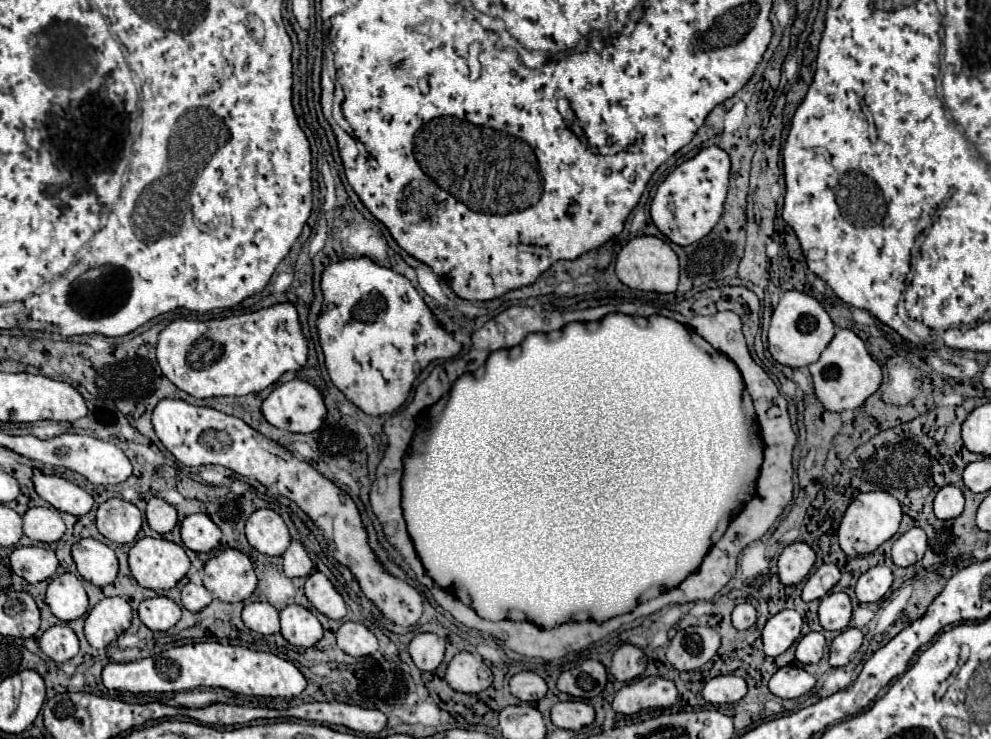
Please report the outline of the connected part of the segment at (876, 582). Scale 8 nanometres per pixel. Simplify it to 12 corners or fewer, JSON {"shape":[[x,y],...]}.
{"shape":[[883,565],[871,567],[857,579],[861,603],[879,601],[893,583]]}

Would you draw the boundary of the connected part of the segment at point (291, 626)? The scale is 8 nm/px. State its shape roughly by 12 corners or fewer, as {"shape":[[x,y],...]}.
{"shape":[[299,605],[281,611],[281,635],[295,647],[323,637],[319,619]]}

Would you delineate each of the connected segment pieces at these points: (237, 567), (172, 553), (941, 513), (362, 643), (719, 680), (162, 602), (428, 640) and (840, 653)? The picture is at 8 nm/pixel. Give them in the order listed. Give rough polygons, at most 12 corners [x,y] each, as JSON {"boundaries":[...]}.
{"boundaries":[[[219,551],[201,571],[225,603],[249,599],[257,577],[247,555]],[[143,537],[129,551],[141,587],[173,589],[189,571],[185,549]],[[955,485],[937,491],[937,519],[955,519],[963,511],[963,493]],[[347,621],[337,645],[351,657],[379,649],[375,635],[361,623]],[[719,675],[705,683],[709,703],[735,703],[747,683],[735,675]],[[163,595],[137,613],[151,631],[169,631],[181,607]],[[419,633],[409,655],[421,671],[435,671],[443,661],[445,639]],[[857,627],[843,629],[831,643],[829,663],[843,667],[861,647]]]}

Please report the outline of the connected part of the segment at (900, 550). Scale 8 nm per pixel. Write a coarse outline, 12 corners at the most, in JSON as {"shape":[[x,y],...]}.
{"shape":[[911,527],[893,545],[893,563],[915,565],[927,549],[927,535]]}

